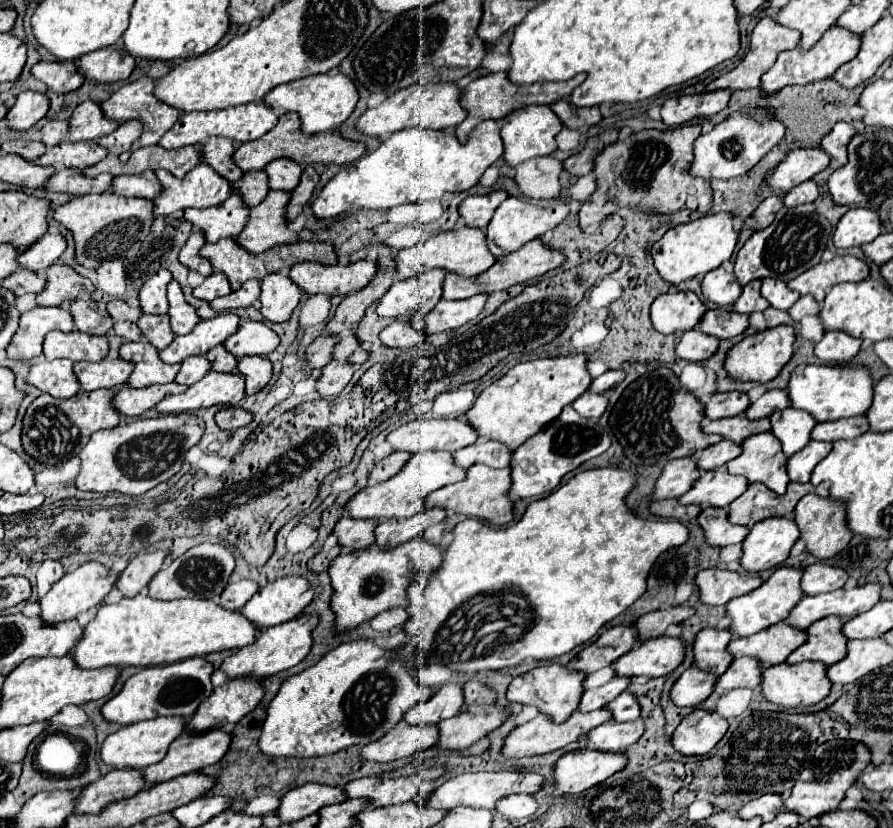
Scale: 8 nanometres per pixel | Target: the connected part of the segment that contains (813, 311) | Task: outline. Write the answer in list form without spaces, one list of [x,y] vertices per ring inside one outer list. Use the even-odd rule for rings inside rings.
[[[810,295],[800,297],[800,299],[788,309],[788,313],[790,313],[790,317],[792,317],[794,321],[800,321],[804,315],[818,315],[818,311],[820,311],[820,307],[818,307],[818,303],[814,301],[814,297],[810,297]]]

